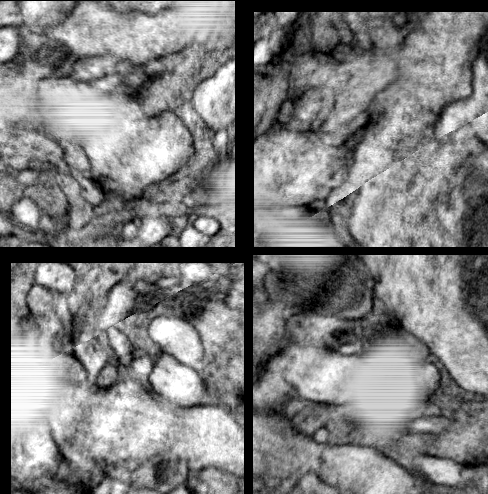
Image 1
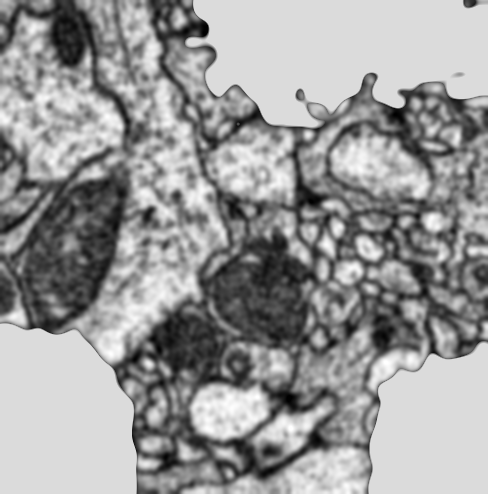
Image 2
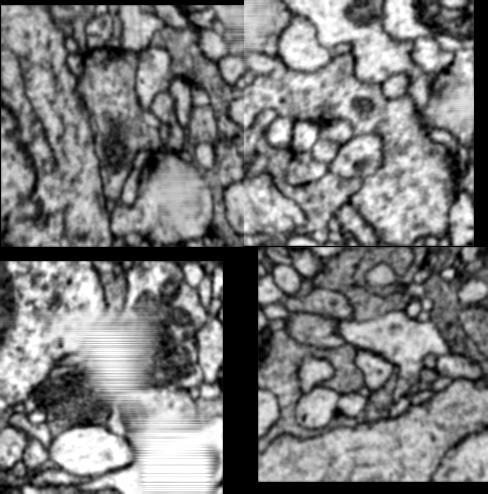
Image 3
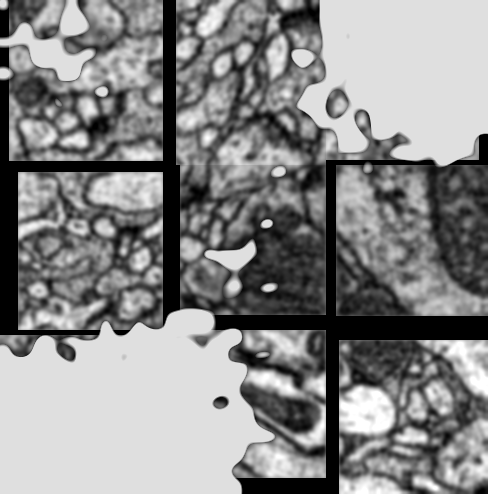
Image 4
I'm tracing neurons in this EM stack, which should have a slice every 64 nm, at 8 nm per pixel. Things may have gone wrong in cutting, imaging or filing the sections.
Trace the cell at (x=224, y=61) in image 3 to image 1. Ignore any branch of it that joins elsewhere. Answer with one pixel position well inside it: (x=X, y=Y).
(x=7, y=98)

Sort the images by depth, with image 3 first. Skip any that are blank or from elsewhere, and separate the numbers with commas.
3, 4, 2, 1

